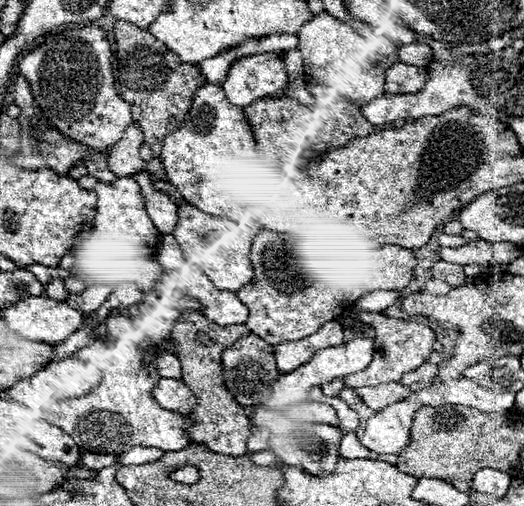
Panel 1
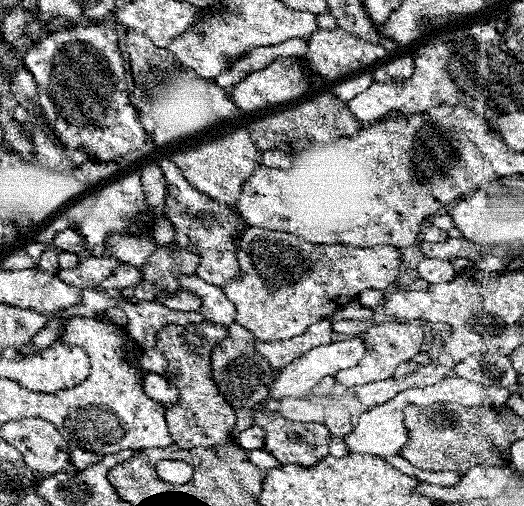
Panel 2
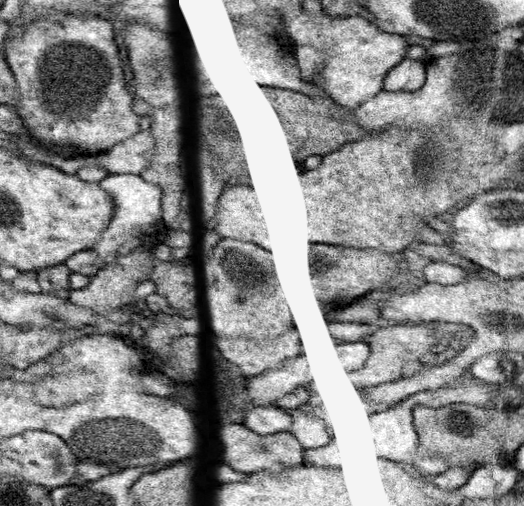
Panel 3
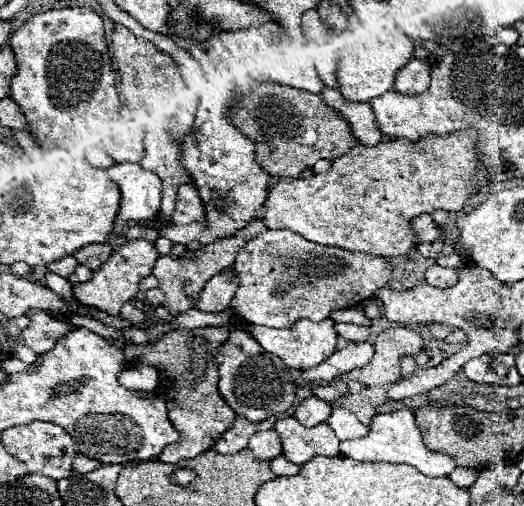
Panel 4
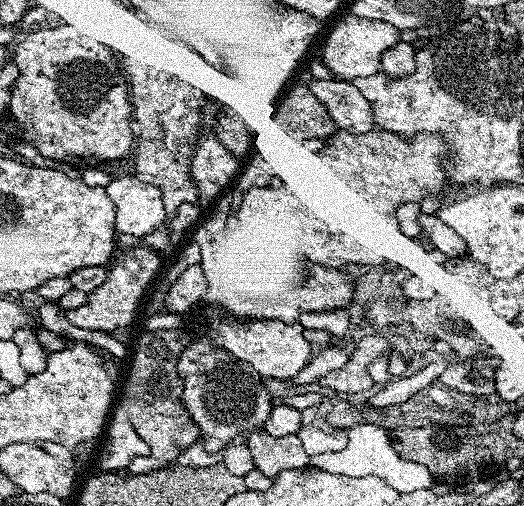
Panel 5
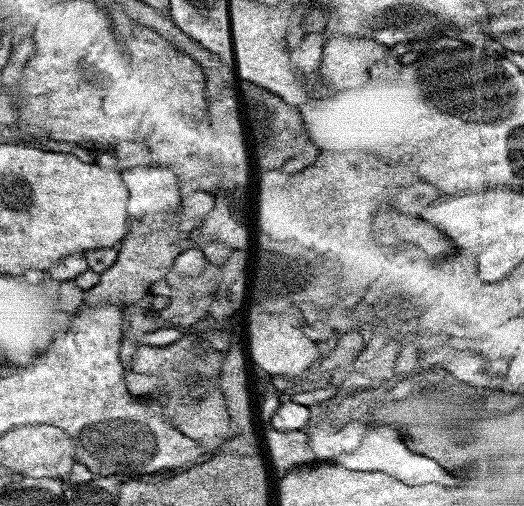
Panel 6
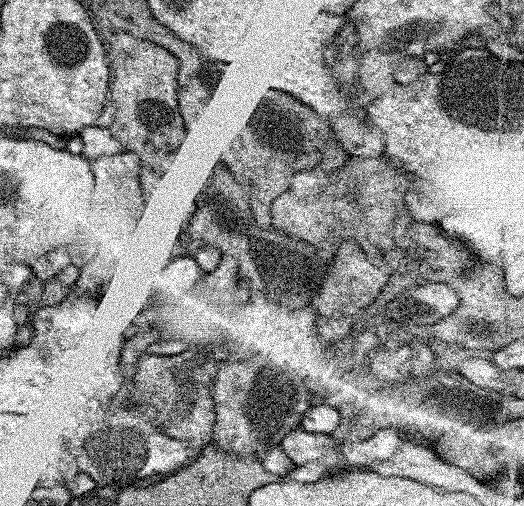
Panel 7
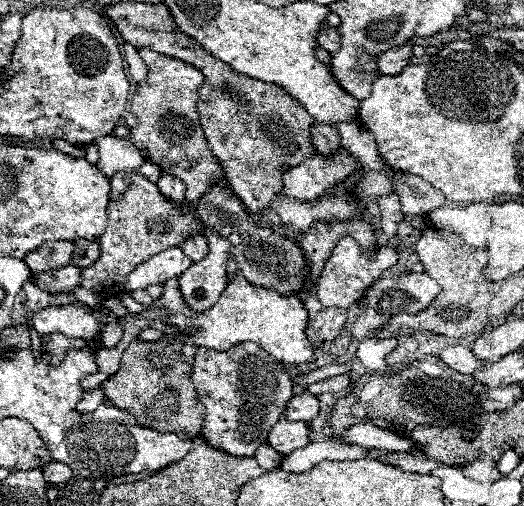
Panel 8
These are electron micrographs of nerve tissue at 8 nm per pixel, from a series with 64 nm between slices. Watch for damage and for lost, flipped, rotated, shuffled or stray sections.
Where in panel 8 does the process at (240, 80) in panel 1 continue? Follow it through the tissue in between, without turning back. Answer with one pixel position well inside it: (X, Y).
(276, 46)

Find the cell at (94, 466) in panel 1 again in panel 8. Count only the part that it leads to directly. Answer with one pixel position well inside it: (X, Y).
(56, 473)

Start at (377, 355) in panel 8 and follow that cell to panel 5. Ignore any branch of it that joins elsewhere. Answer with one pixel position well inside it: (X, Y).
(379, 371)

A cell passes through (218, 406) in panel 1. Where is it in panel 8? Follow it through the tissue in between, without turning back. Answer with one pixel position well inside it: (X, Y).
(154, 382)

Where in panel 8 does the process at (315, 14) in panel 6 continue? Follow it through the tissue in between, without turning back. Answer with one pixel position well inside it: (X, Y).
(330, 39)

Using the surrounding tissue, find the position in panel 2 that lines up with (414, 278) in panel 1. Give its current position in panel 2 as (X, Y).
(406, 276)

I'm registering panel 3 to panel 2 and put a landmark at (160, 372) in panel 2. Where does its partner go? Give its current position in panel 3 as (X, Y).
(187, 382)

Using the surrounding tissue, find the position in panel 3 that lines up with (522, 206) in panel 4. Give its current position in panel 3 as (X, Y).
(507, 207)

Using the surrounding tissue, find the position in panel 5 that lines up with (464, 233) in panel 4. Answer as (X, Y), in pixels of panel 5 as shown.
(456, 231)

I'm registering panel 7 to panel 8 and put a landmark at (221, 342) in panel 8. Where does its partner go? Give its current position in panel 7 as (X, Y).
(243, 353)

